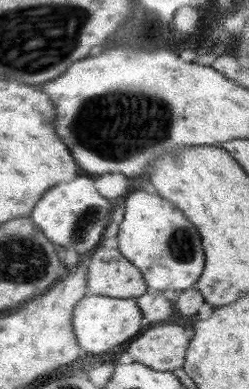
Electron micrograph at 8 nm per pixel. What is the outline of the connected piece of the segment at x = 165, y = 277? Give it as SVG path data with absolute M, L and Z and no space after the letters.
M137 190L124 202L124 218L118 230L118 249L136 266L146 285L168 294L191 289L204 269L204 248L199 231L183 213L155 191Z

